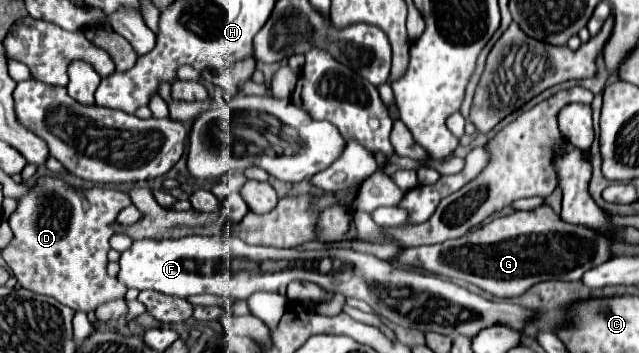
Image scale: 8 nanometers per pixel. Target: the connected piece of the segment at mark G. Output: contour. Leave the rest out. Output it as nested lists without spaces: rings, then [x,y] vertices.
[[[542,204],[534,210],[520,210],[504,218],[494,218],[456,240],[404,248],[392,260],[452,280],[466,280],[498,298],[516,298],[544,280],[580,280],[586,270],[606,262],[608,258],[610,240],[606,236],[584,226],[568,224],[554,214],[550,206]]]

